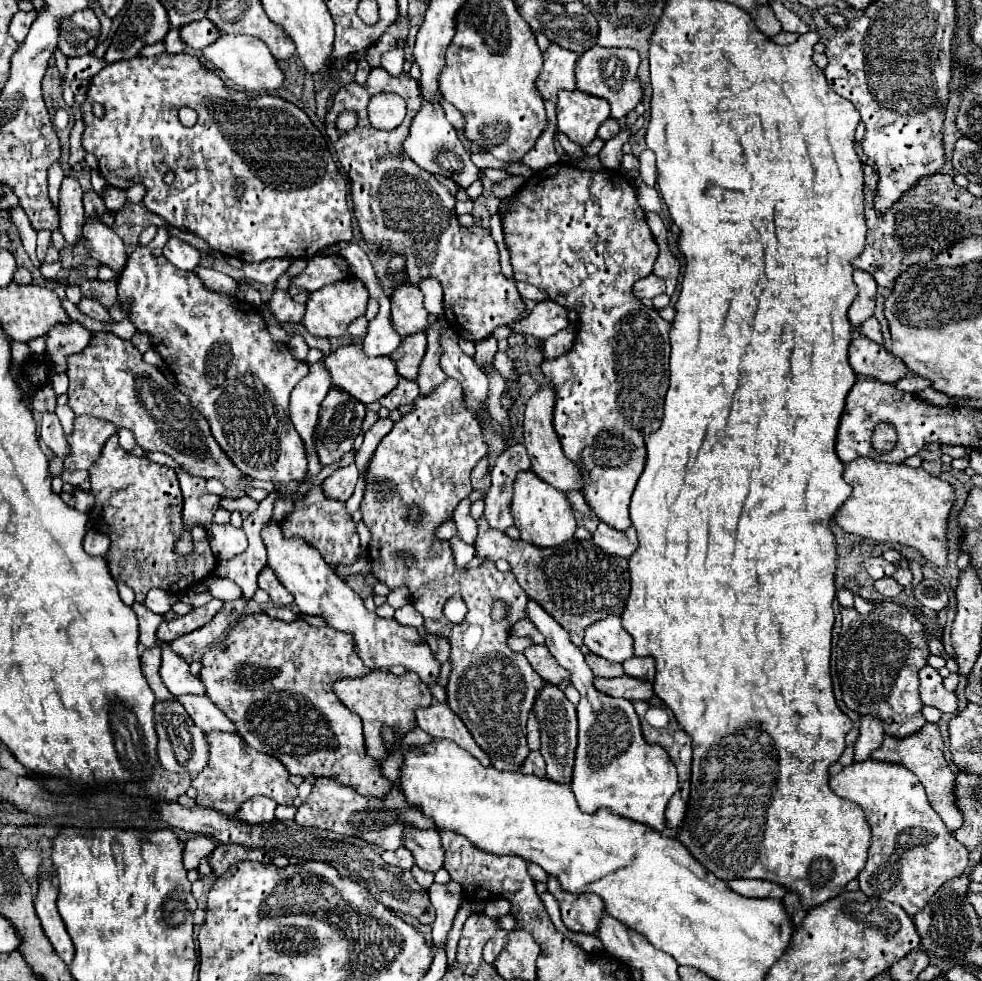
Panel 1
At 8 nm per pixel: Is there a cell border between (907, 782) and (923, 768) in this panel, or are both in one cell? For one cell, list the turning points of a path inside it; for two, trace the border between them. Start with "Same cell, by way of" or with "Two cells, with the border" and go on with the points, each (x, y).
Two cells, with the border (875, 760), (893, 762), (895, 765), (905, 766), (905, 769), (911, 770), (916, 774), (924, 785), (930, 799), (930, 804), (935, 811)

